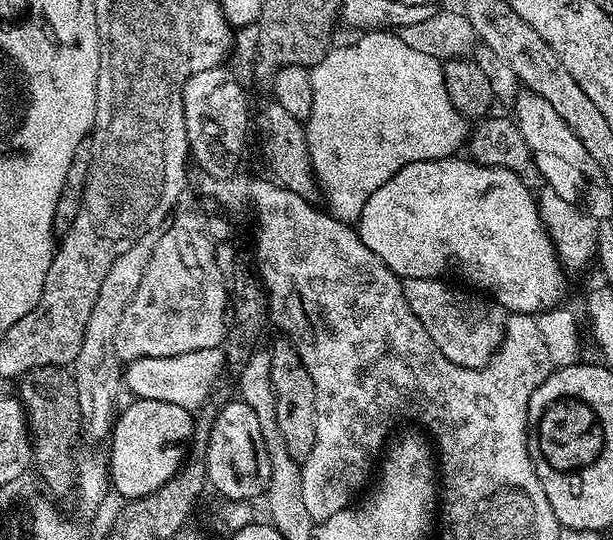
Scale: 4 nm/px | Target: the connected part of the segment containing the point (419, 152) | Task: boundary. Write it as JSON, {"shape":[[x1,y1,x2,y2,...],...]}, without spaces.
{"shape":[[386,29,367,31,357,38,347,47,335,46,316,66,309,68,312,109,304,120,306,153,314,167,317,186,330,202,329,214,341,223,349,224,360,217,364,201,368,201,384,181,400,173,404,165,451,158,457,152,454,150,468,139,467,120,448,97,439,60,404,45,397,33]]}

